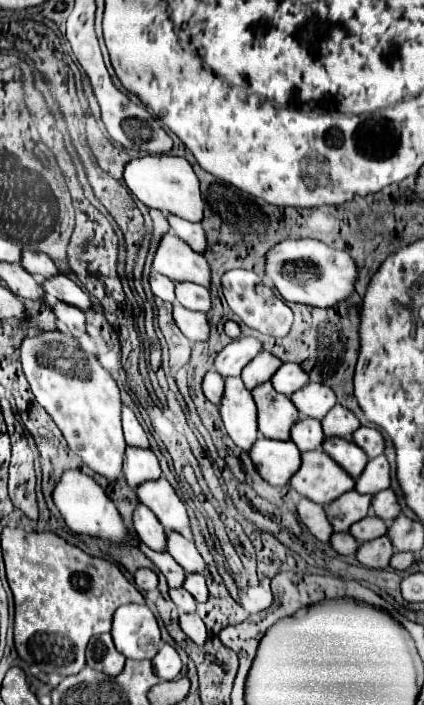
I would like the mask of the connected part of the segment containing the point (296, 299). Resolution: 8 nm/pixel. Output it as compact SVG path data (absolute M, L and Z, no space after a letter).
M285 239L267 255L265 273L275 283L285 301L313 307L333 307L353 293L357 263L349 253L333 249L321 241Z

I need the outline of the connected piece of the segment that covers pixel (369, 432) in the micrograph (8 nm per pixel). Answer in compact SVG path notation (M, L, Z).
M359 427L353 433L353 441L367 453L367 457L379 457L385 451L383 435L373 427Z

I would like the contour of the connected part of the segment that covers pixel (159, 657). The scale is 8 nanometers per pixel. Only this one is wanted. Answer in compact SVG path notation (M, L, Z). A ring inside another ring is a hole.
M165 643L159 649L159 653L155 655L153 667L155 667L155 673L159 675L161 681L175 679L179 675L179 671L181 671L181 659L179 659L179 653L175 651L175 647Z

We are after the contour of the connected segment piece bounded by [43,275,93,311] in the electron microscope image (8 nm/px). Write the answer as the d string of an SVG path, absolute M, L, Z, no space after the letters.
M57 275L57 279L45 279L43 287L45 287L47 295L51 295L63 303L75 305L83 311L91 311L91 307L93 307L89 293L85 293L75 281L71 281L65 275Z

